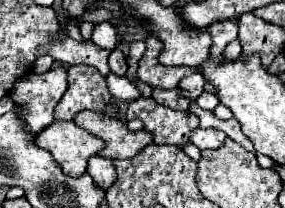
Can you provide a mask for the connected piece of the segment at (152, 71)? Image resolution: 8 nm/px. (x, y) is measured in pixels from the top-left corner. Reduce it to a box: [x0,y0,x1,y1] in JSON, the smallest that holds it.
[139,34,197,90]

